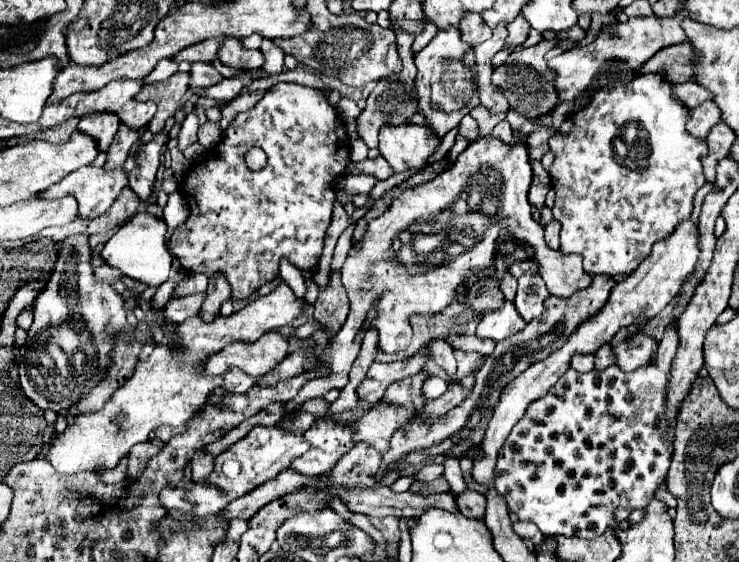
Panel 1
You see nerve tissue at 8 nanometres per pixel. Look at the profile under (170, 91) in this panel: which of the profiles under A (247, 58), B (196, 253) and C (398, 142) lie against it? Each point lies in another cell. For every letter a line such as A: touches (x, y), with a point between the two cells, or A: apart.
A: apart
B: apart
C: apart

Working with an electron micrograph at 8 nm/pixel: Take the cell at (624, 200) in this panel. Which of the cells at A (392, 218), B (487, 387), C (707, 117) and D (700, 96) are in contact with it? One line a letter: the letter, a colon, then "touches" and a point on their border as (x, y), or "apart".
A: touches (581, 261)
B: touches (603, 274)
C: touches (689, 132)
D: touches (677, 99)

